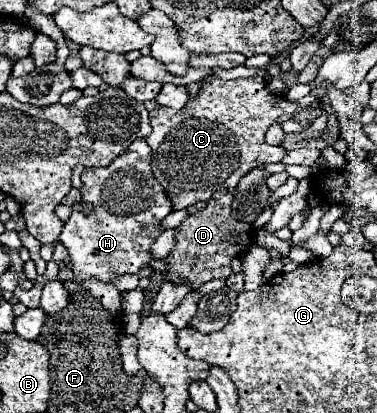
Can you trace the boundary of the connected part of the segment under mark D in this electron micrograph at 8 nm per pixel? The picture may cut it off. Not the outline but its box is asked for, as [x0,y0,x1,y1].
[166,193,252,289]

